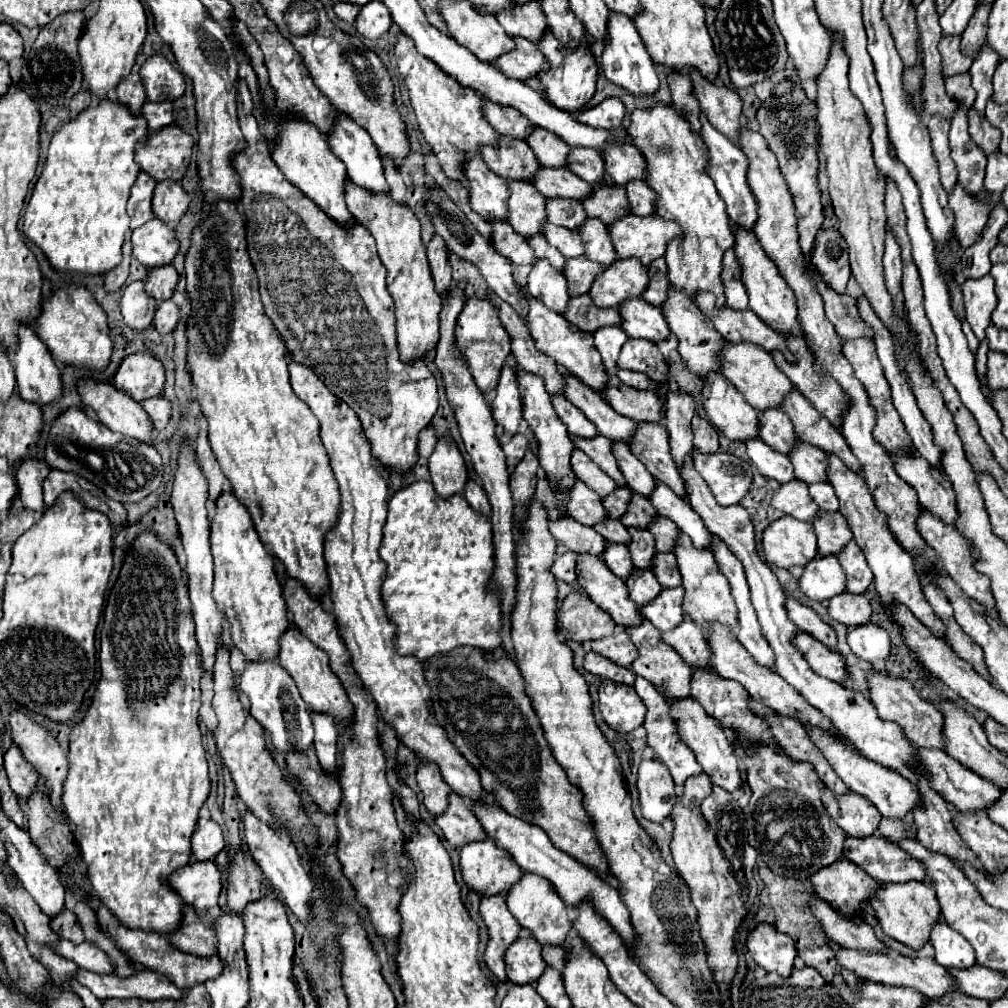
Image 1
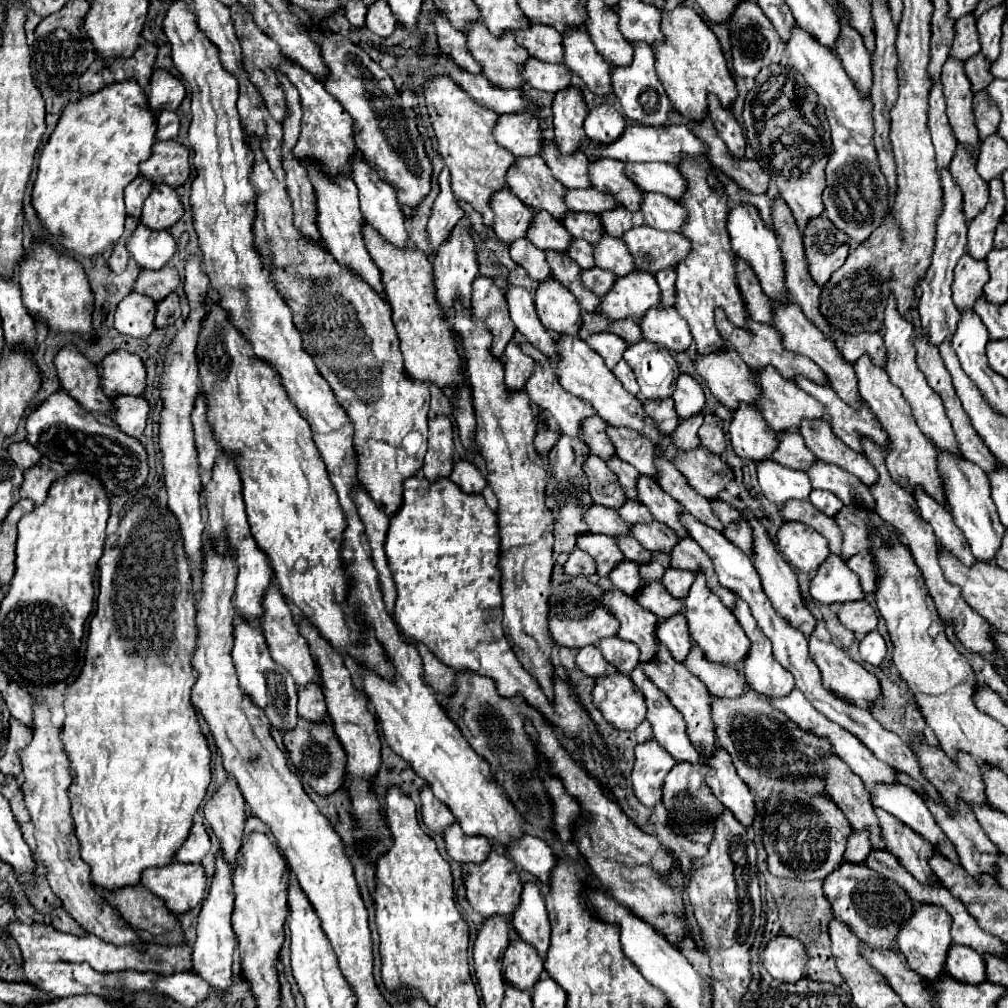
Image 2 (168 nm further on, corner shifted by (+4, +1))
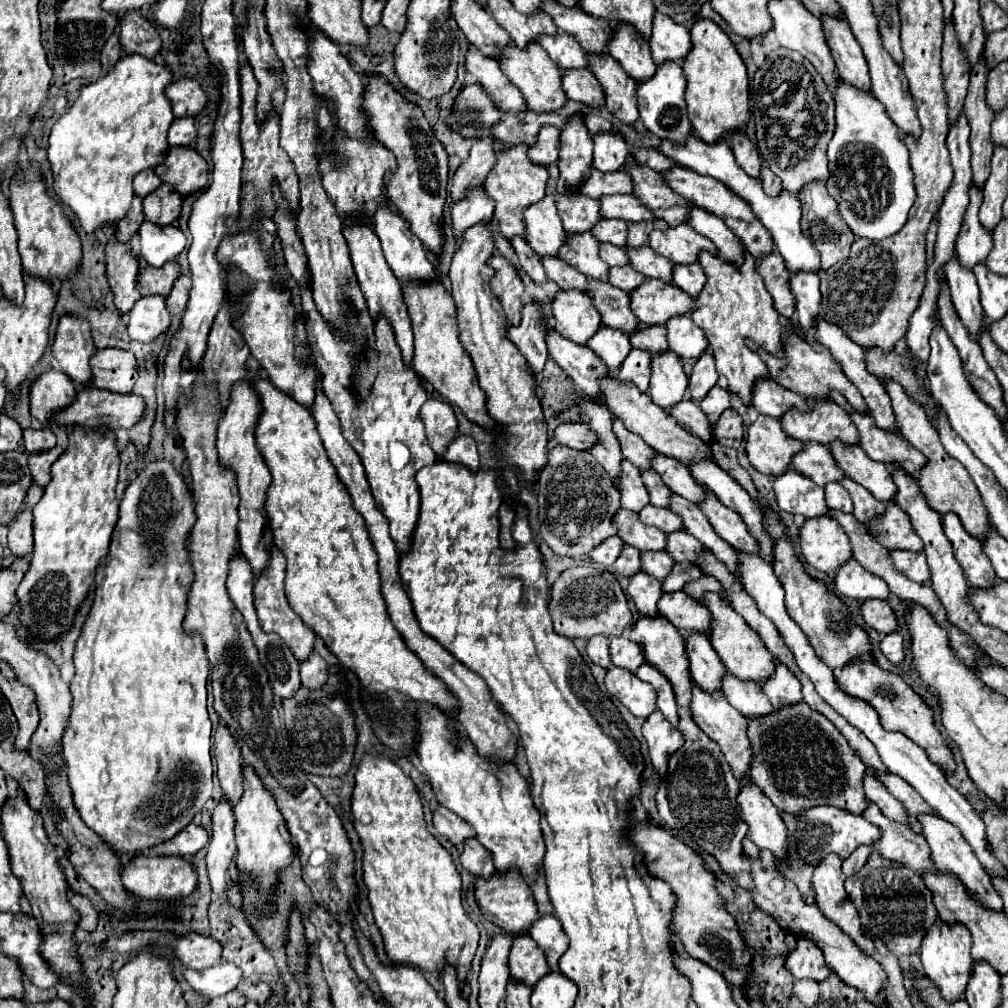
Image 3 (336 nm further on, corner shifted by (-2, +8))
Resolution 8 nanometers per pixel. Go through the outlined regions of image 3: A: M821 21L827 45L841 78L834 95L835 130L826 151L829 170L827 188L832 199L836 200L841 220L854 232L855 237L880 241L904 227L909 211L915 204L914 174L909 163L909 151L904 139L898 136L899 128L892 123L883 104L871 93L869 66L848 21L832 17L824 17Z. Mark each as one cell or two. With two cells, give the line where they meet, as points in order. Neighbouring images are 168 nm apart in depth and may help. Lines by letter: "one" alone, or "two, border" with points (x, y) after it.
A: two, border (840, 79), (858, 89), (870, 92)

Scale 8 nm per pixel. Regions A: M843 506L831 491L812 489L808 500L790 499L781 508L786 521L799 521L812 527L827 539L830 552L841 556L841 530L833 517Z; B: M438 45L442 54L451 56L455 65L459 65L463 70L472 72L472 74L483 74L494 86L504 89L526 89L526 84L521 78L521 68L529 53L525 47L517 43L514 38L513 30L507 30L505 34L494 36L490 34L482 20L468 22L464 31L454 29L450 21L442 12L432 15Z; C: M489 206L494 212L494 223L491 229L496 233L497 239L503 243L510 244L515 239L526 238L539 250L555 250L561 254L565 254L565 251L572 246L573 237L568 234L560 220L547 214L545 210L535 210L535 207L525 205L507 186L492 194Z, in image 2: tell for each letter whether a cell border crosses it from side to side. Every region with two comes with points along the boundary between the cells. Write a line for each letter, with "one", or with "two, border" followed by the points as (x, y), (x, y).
A: two, border (808, 500), (820, 510), (832, 518)
B: two, border (463, 31), (465, 46), (479, 65), (481, 73)
C: two, border (529, 206), (532, 218), (529, 221), (525, 237)

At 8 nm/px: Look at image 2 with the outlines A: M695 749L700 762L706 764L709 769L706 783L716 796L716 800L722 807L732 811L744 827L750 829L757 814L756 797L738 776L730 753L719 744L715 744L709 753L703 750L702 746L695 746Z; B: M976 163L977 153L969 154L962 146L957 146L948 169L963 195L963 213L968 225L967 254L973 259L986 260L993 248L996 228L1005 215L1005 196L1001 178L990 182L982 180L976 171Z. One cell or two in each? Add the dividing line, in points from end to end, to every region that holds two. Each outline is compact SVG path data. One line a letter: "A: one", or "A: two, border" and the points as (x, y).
A: one
B: two, border (988, 182), (988, 199), (985, 206), (967, 222)

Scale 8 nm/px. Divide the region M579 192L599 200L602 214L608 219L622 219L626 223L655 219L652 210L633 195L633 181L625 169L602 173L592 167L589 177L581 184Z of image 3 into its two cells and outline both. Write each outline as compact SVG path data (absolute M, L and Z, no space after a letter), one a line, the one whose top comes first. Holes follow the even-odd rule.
M592 167L588 179L581 184L579 192L583 196L600 201L603 196L633 194L633 181L625 169L618 172L602 173Z
M633 194L603 196L600 206L604 218L608 219L622 219L626 223L655 219L652 210Z

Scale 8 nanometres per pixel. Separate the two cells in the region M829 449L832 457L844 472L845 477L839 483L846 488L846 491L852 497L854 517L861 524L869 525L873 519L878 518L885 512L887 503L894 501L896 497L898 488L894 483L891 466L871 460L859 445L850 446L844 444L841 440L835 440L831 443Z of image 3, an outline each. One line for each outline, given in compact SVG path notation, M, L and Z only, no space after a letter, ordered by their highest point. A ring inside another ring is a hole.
M835 440L829 449L845 477L862 485L879 502L894 501L898 488L891 466L871 460L859 445L850 446L841 440Z
M844 477L839 483L850 493L854 506L853 515L861 524L867 526L873 519L885 512L887 503L875 500L874 496L866 491L866 488L863 488L860 484L855 484L851 478Z

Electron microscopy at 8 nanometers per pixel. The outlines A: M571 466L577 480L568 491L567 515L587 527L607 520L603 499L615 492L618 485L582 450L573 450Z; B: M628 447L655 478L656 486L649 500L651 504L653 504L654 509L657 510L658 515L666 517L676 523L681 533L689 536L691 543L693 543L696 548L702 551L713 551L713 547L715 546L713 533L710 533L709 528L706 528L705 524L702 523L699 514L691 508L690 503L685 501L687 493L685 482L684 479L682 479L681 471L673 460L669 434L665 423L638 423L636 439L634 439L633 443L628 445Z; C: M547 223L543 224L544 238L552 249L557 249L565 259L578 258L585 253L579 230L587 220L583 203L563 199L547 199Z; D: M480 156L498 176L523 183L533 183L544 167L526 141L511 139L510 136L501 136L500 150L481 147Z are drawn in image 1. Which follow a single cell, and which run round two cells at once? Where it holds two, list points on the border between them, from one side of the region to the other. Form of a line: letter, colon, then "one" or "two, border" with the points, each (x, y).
A: two, border (577, 479), (590, 487), (602, 499)
B: two, border (655, 480), (657, 479), (664, 483), (684, 499)
C: two, border (547, 222), (549, 221), (578, 231)
D: one

